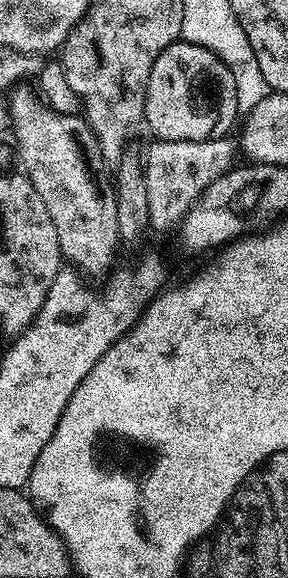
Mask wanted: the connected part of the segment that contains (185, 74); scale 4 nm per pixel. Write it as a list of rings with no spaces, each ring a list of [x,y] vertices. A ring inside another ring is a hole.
[[[176,42],[159,52],[149,74],[143,119],[156,140],[205,142],[228,135],[240,115],[233,74],[217,54],[196,44]]]

